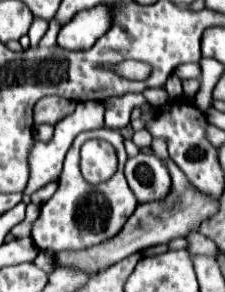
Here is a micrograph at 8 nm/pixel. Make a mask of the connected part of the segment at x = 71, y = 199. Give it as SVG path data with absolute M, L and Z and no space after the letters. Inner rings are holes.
M101 128L101 130L91 130L91 132L81 132L67 156L65 156L65 164L63 164L63 172L59 178L59 188L57 192L41 206L41 214L39 218L33 222L33 230L31 230L31 238L35 242L35 246L39 250L45 252L61 252L61 250L79 250L79 248L89 248L93 244L99 244L103 240L107 240L109 236L115 236L125 220L133 214L135 206L137 206L137 198L133 196L125 176L123 176L123 166L125 166L127 154L123 148L123 136L117 130L111 128ZM89 138L105 138L107 142L113 144L113 148L117 150L119 156L119 170L115 172L115 176L111 176L109 180L101 182L101 184L89 184L83 180L77 160L79 160L79 148L85 140Z

